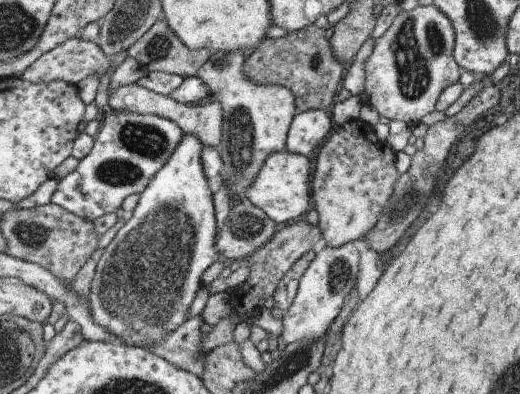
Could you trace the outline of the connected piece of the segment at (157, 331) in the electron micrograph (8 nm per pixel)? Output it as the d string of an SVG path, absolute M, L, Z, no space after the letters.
M190 134L184 135L184 138L182 138L180 144L176 146L176 150L174 150L174 154L170 156L168 162L160 168L158 174L152 177L148 186L141 192L138 204L133 210L133 215L128 222L118 230L112 241L106 248L104 248L101 258L97 261L95 276L92 280L88 298L90 312L92 312L92 322L96 322L96 326L104 326L104 330L108 330L108 334L116 334L118 338L122 338L122 344L130 346L130 348L136 346L136 348L144 348L144 350L148 350L146 344L150 344L150 342L158 342L158 340L164 338L166 334L174 332L180 324L184 324L186 320L190 320L191 318L188 317L188 309L192 306L192 302L194 301L198 290L203 288L201 277L214 262L220 259L215 248L217 218L212 198L213 184L208 182L208 178L206 178L206 174L204 174L204 167L202 166L202 160L200 160L202 151L202 142L198 140L198 136L190 136Z

